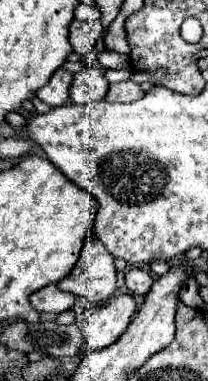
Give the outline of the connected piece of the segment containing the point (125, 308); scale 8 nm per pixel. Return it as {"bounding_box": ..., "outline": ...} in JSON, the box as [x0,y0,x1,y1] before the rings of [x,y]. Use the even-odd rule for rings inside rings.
{"bounding_box":[84,293,136,351],"outline":[[[120,293],[101,305],[89,304],[84,311],[86,347],[90,351],[112,345],[128,327],[134,311],[136,297],[132,293]]]}

